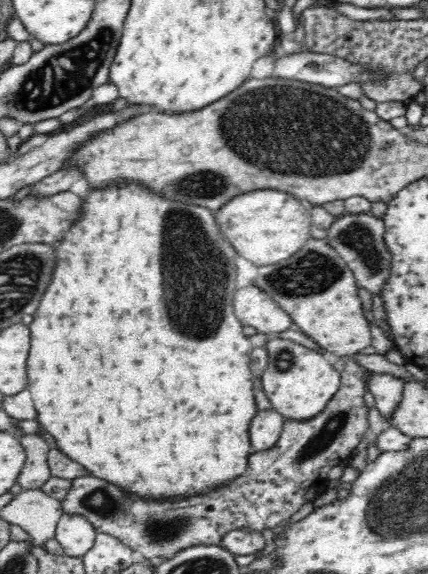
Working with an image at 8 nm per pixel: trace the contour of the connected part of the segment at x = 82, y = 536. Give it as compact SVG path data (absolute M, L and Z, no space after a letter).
M64 513L58 521L55 539L68 557L82 558L94 546L98 532L81 514Z

